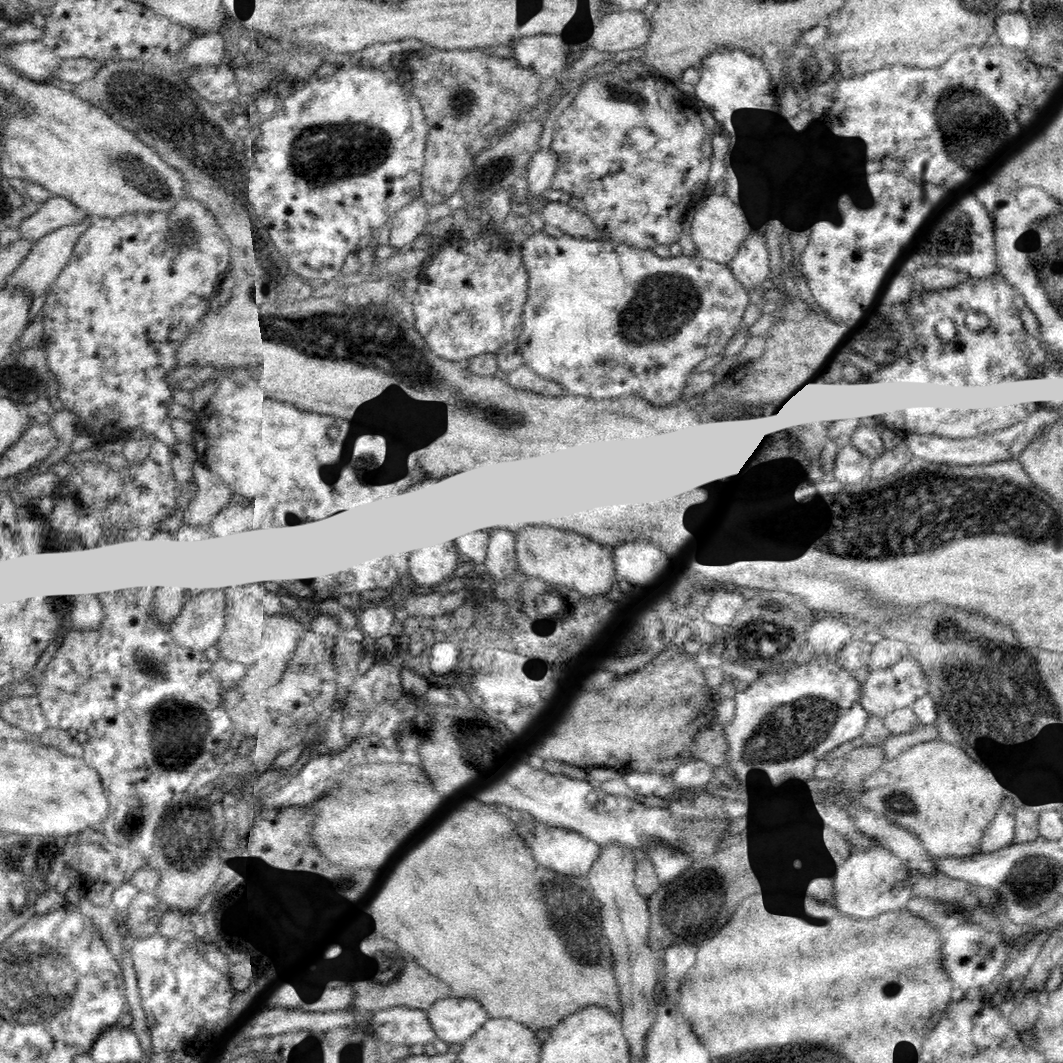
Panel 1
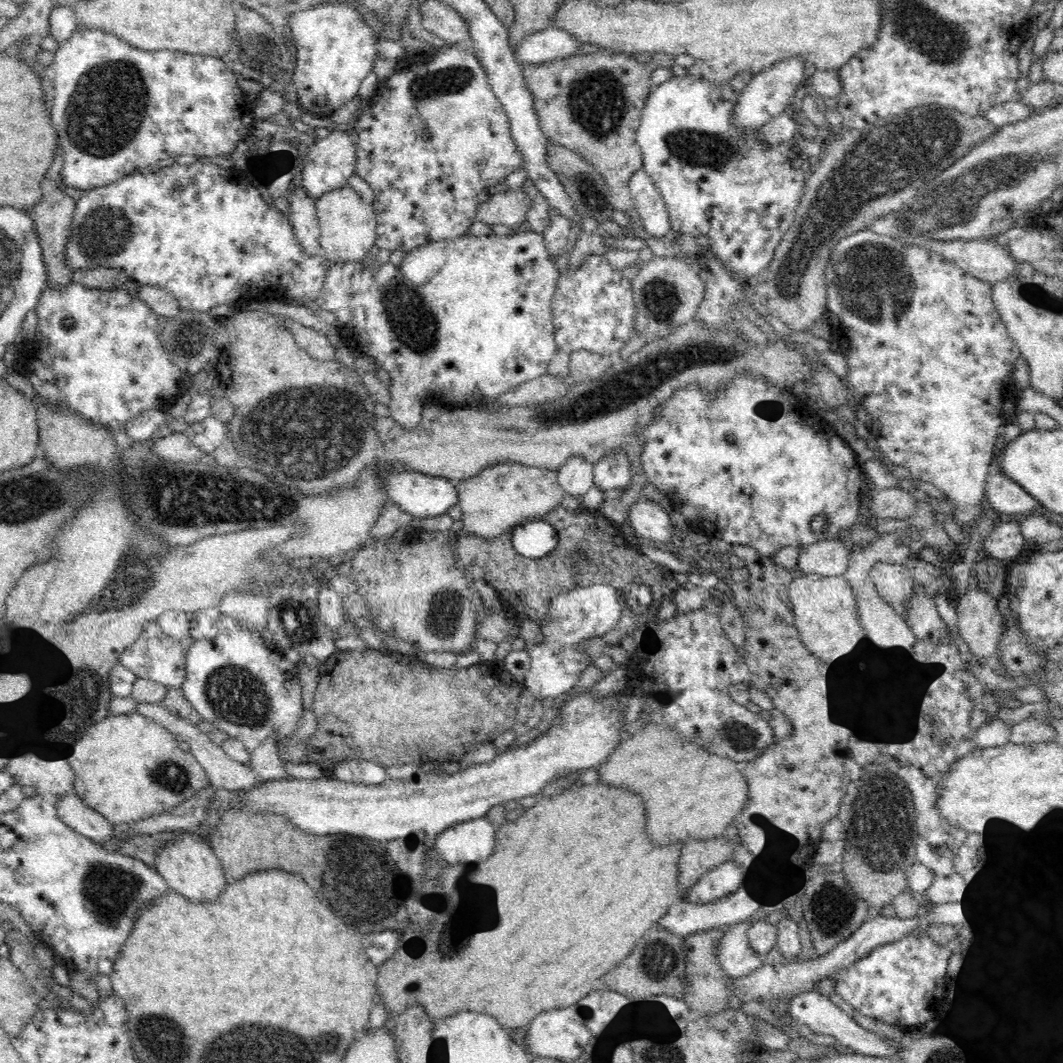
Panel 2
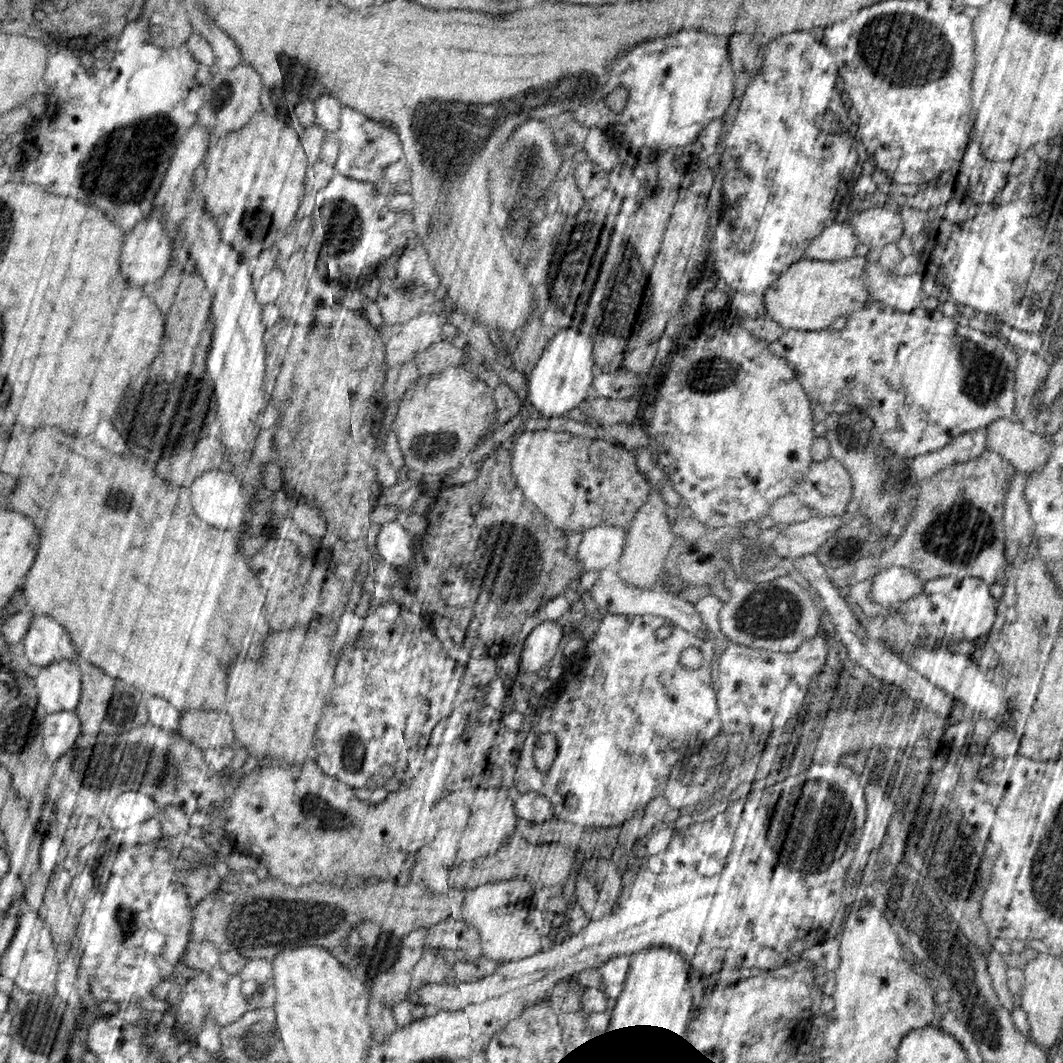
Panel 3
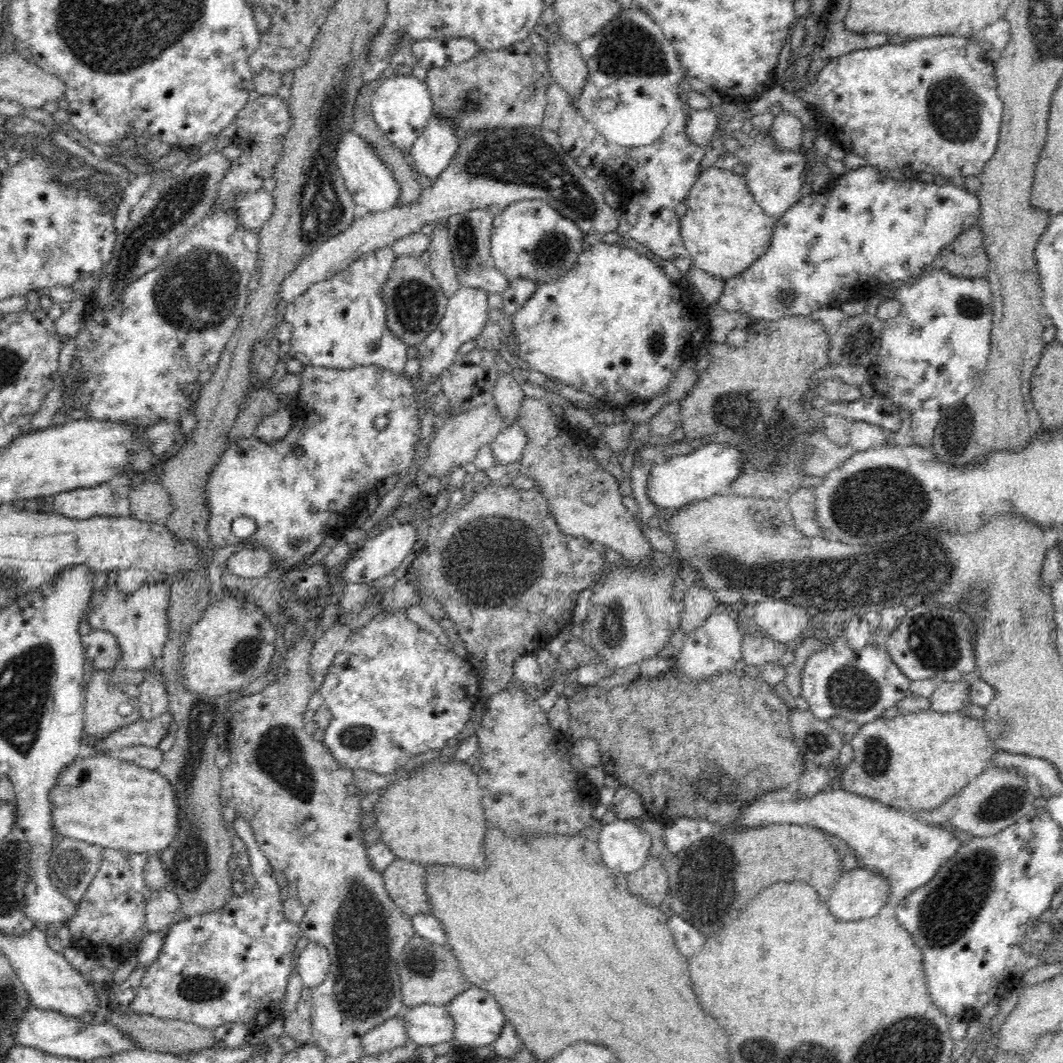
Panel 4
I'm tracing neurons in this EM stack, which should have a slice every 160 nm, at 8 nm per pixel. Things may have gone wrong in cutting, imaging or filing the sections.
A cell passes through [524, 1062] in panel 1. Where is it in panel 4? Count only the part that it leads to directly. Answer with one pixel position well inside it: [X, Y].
[477, 1020]

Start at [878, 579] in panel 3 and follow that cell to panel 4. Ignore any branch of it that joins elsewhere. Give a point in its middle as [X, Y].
[431, 151]

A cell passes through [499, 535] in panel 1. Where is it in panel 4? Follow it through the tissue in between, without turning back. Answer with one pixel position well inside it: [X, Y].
[507, 447]

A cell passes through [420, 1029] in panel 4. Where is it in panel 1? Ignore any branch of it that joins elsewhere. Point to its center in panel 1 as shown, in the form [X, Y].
[454, 1019]

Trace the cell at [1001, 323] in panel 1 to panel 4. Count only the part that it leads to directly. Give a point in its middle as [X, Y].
[931, 353]

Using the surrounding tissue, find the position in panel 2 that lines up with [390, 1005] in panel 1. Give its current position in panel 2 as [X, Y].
[661, 992]

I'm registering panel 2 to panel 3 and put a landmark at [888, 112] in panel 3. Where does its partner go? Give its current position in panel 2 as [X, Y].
[169, 129]

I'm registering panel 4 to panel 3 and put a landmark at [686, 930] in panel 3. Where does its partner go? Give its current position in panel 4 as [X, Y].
[103, 422]

